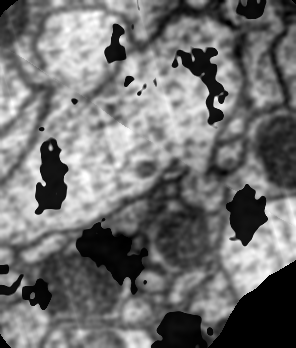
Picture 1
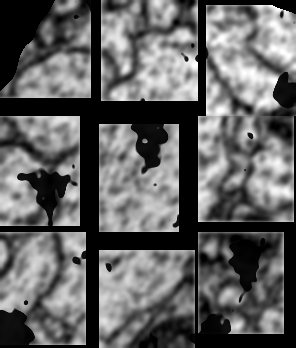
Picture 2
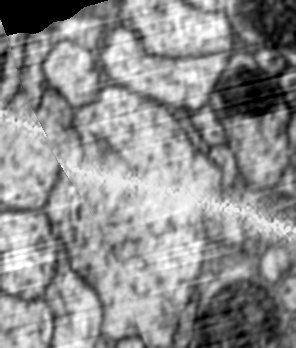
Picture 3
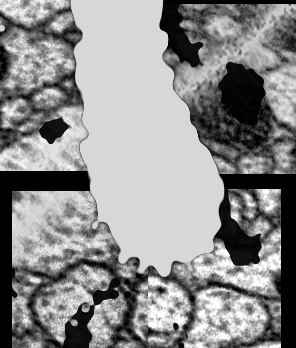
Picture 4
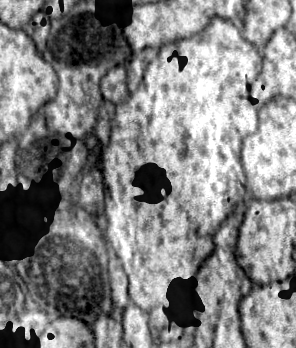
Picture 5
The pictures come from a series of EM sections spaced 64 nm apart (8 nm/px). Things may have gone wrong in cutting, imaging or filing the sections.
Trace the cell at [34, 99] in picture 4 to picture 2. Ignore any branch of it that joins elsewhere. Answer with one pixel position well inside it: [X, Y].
[240, 163]

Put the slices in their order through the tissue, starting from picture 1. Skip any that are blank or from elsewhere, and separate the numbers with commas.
1, 5, 2, 3, 4

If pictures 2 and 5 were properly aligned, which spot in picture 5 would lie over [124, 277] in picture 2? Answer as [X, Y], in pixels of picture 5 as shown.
[157, 241]

